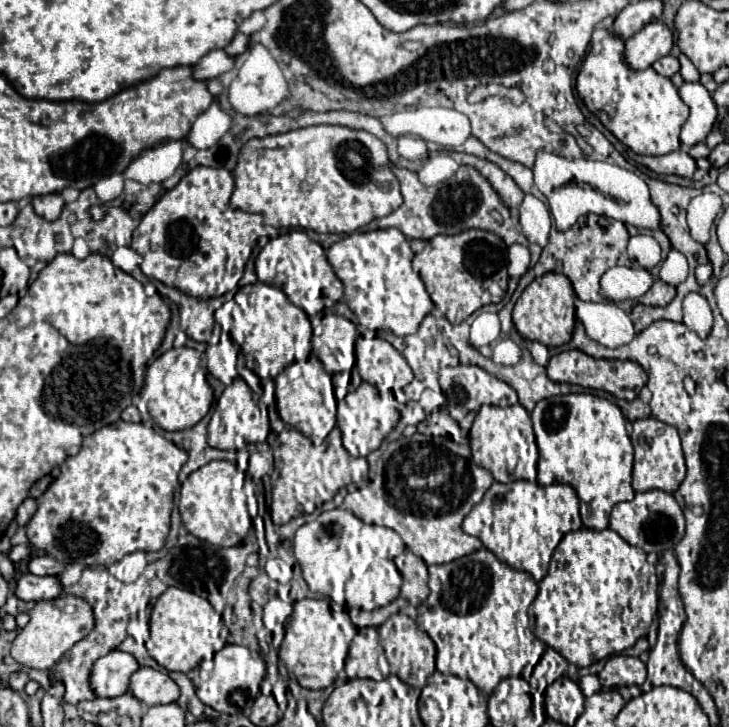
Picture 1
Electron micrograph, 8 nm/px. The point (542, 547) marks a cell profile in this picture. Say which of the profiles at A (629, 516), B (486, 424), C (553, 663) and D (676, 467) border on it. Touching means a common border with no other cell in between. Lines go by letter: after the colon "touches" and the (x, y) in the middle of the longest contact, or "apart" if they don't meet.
A: apart
B: touches (516, 480)
C: apart
D: apart

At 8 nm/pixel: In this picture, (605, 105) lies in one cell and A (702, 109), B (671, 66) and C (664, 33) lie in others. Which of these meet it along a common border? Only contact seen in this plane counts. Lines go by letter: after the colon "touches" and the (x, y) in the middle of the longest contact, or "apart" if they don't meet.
A: touches (685, 119)
B: touches (659, 73)
C: touches (629, 64)

